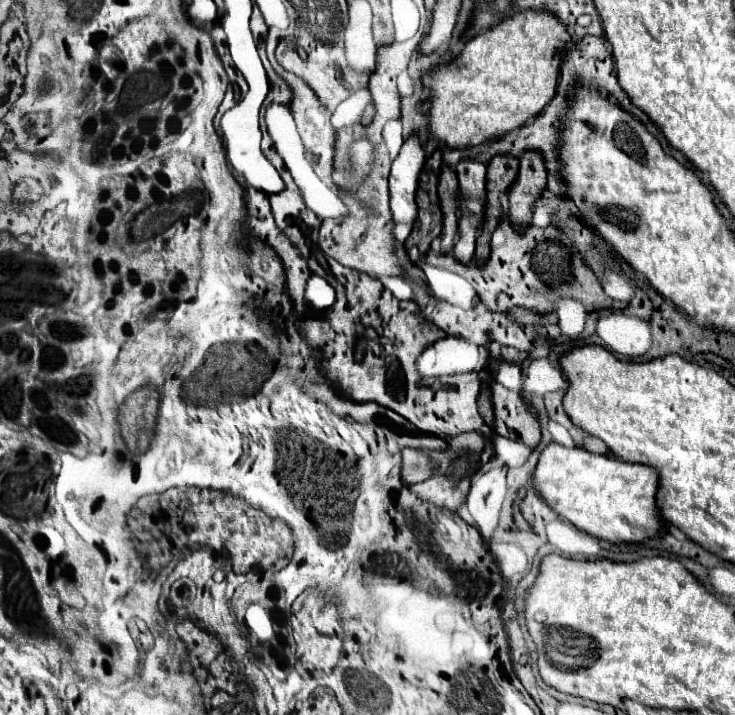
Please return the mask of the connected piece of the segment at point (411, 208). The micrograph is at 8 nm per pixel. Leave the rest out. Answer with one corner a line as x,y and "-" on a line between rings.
416,136
406,140
390,170
390,210
394,224
414,224
418,214
416,192
424,166
424,150

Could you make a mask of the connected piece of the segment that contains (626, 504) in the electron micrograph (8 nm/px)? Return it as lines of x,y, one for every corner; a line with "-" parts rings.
548,444
536,464
532,484
540,498
560,518
566,518
578,530
608,542
642,542
660,532
656,508
658,474
644,464
630,464
610,454
594,454
580,446
566,448

